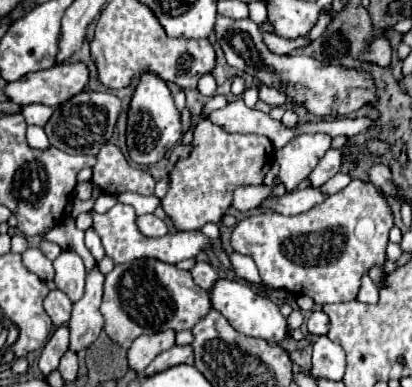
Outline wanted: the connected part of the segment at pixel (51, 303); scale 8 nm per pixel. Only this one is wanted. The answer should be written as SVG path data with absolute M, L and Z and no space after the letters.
M50 290L50 294L44 298L44 310L50 316L54 326L62 326L62 324L66 324L70 320L72 302L64 292Z

